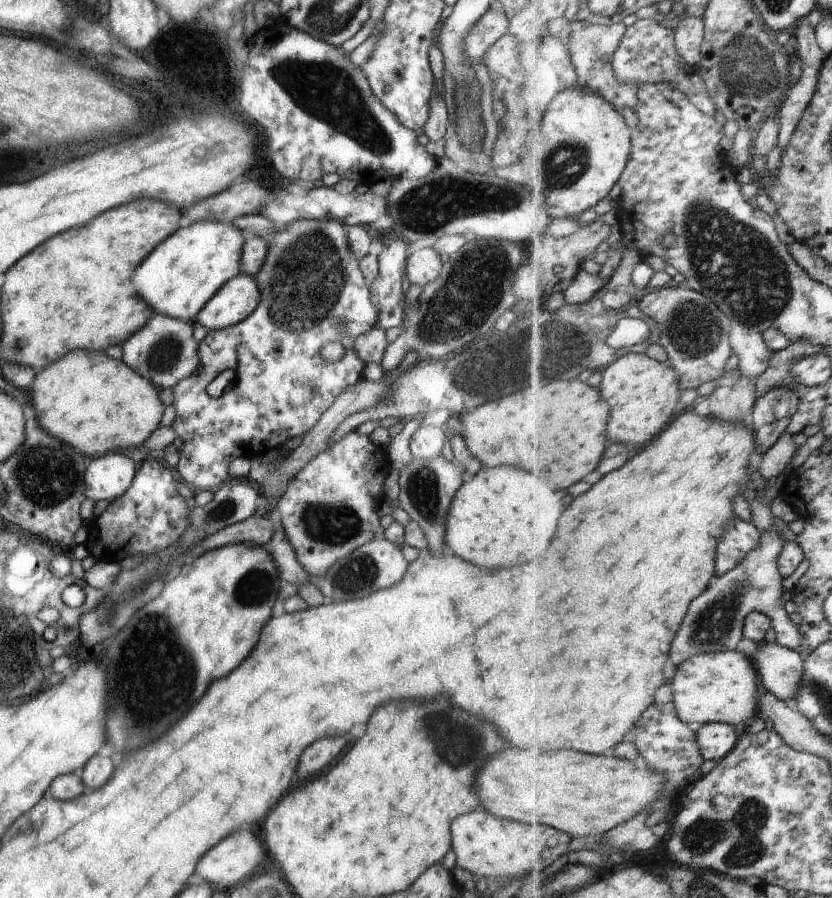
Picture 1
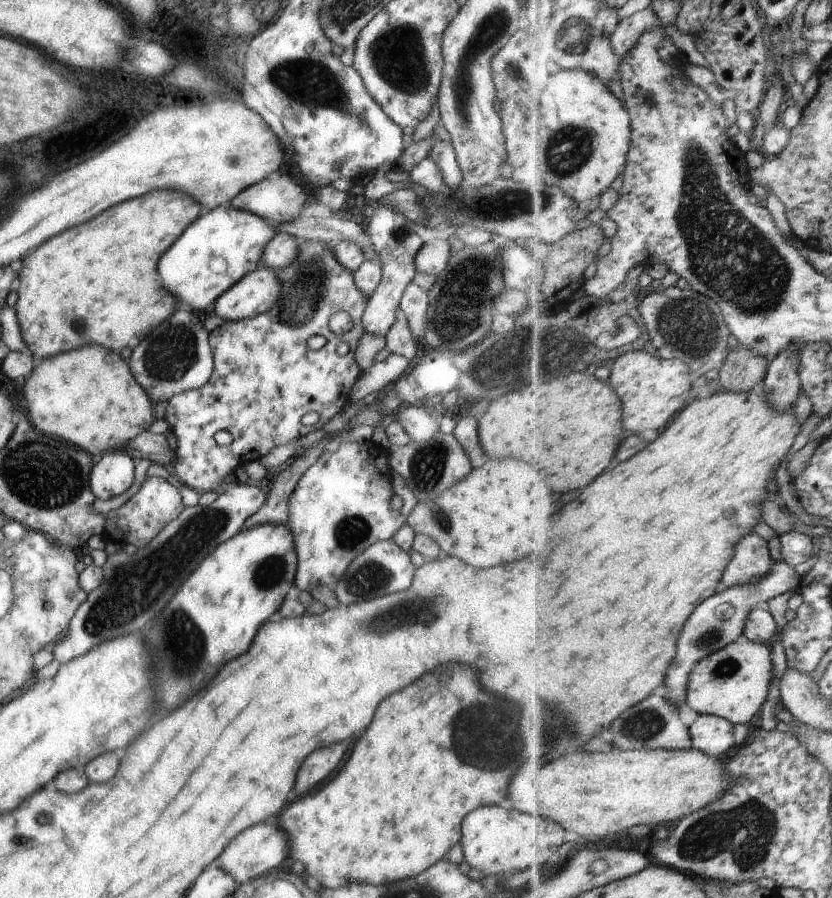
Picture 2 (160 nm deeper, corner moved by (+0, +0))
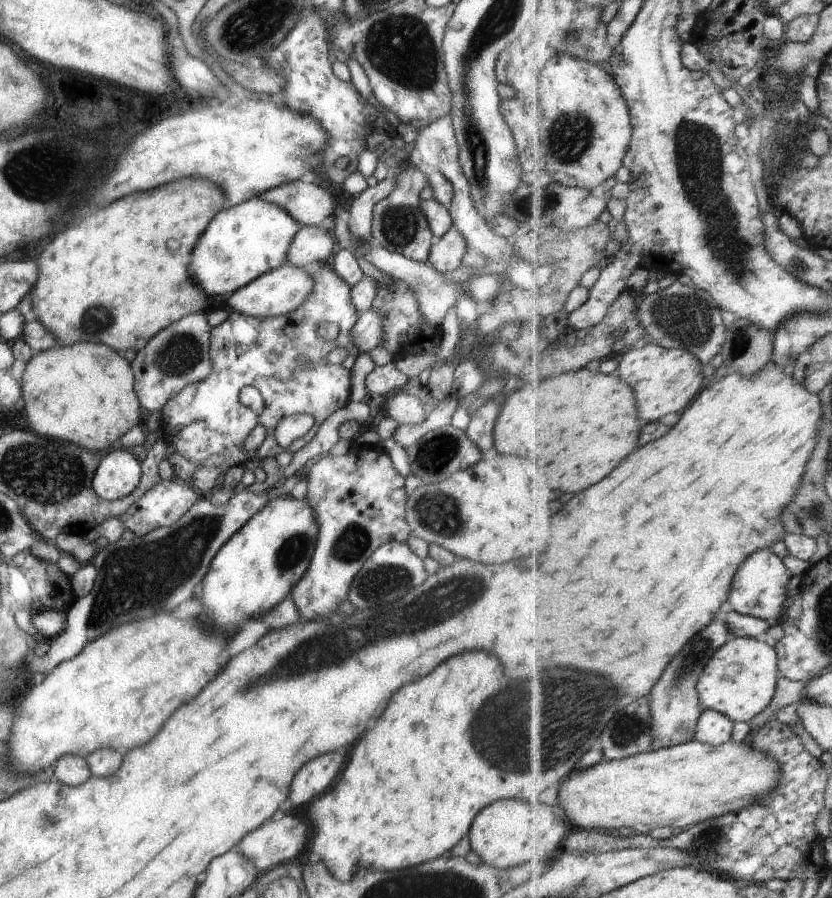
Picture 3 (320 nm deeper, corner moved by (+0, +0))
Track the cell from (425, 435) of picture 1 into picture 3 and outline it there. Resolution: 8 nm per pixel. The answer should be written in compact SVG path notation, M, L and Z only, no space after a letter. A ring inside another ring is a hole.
M398 390L381 400L380 412L394 418L399 425L419 424L427 416L421 403L417 397Z

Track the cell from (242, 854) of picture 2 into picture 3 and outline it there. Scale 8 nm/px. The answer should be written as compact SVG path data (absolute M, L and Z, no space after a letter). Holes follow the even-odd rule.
M283 816L281 820L261 824L239 844L242 857L254 864L258 872L272 870L281 862L297 859L297 853L307 840L307 822L297 816Z

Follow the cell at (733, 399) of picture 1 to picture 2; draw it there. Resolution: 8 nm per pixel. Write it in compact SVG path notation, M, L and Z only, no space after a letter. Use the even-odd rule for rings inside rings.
M738 342L729 354L719 370L720 388L738 393L760 388L768 375L771 358L755 354L741 342Z

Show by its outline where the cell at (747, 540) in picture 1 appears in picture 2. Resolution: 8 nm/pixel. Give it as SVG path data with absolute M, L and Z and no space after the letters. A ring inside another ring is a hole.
M751 533L738 542L733 560L724 572L721 590L757 583L772 573L775 563L769 543Z

